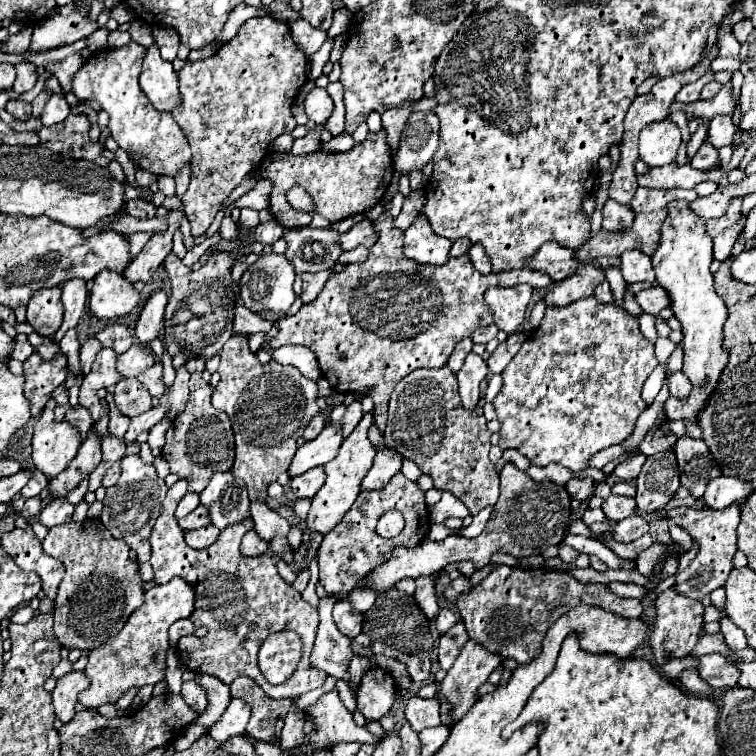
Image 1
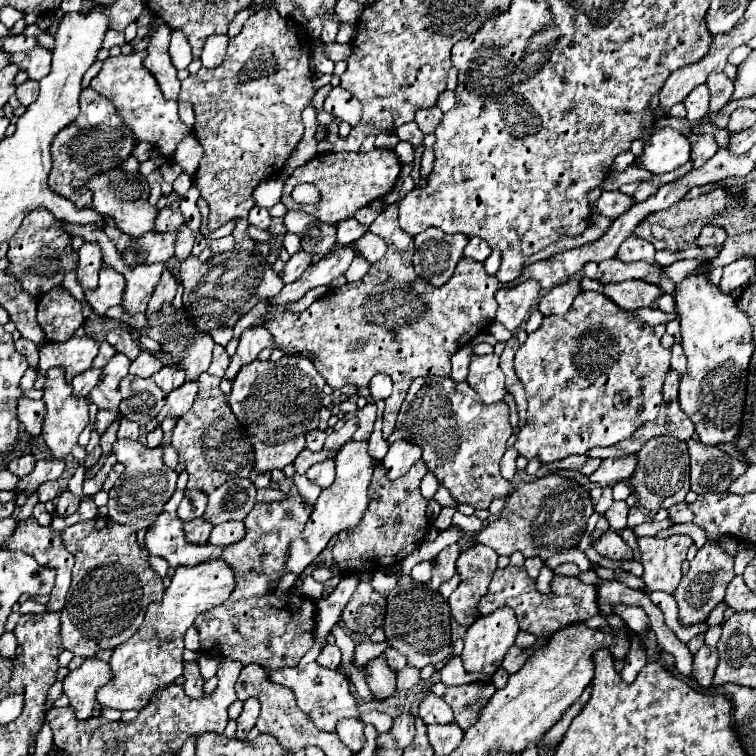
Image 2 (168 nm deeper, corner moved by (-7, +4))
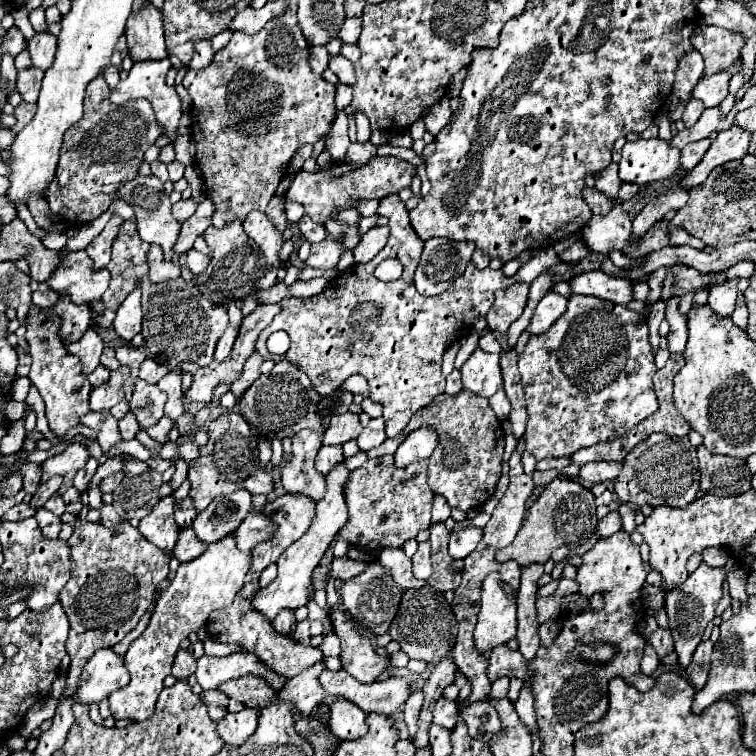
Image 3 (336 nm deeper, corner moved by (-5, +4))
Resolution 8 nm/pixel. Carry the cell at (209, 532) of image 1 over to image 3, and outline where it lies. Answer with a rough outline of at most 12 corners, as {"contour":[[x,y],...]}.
{"contour":[[250,512],[236,530],[236,544],[248,552],[276,532],[270,516]]}

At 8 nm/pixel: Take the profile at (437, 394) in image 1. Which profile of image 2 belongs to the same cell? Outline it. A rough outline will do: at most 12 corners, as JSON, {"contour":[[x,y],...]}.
{"contour":[[414,378],[388,442],[406,440],[456,502],[486,510],[508,406],[468,382]]}

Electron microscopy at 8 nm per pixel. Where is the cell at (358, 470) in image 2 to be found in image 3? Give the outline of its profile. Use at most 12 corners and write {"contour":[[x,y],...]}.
{"contour":[[344,464],[326,476],[310,528],[284,550],[252,608],[274,622],[308,604],[312,572],[348,522]]}

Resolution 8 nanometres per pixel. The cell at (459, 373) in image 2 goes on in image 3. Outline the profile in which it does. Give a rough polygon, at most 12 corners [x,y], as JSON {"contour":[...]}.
{"contour":[[452,370],[446,378],[446,394],[462,390],[460,370]]}

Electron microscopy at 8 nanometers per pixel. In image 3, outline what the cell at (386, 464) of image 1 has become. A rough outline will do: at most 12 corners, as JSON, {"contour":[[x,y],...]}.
{"contour":[[418,428],[394,454],[398,468],[432,456],[434,428]]}

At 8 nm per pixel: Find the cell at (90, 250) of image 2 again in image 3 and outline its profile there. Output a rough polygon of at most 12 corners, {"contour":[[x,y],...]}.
{"contour":[[112,216],[104,230],[88,244],[94,268],[110,262],[112,242],[124,218]]}

